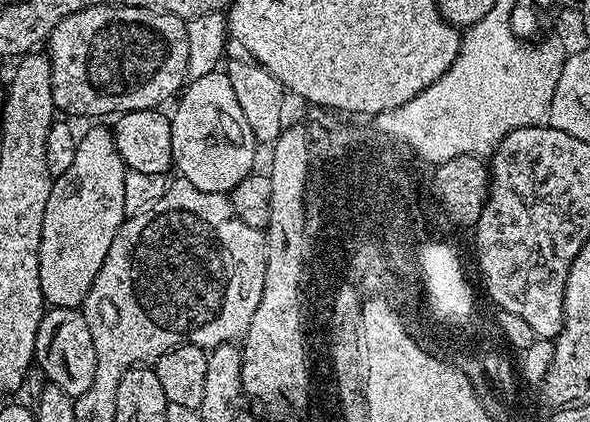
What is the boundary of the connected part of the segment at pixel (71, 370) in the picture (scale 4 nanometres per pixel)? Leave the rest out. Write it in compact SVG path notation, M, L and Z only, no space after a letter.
M51 307L44 312L41 327L37 327L35 365L47 376L50 384L61 388L71 398L89 391L97 371L97 351L93 351L93 335L89 335L89 323L85 323L79 309Z

